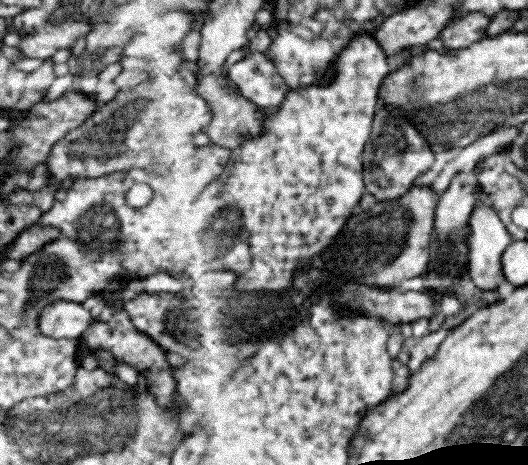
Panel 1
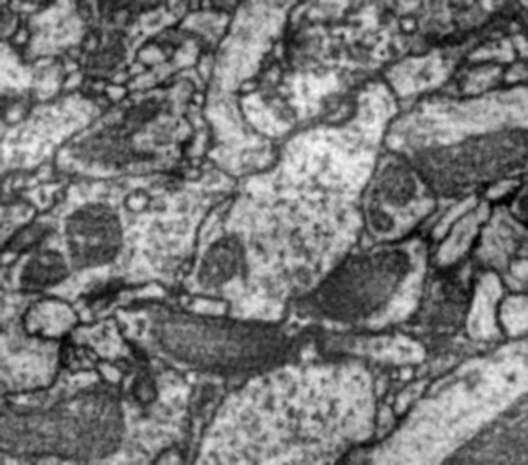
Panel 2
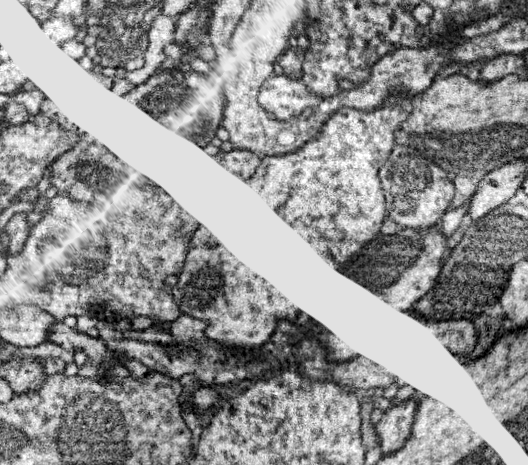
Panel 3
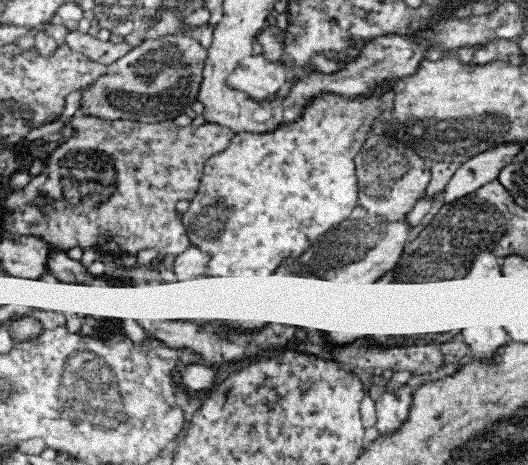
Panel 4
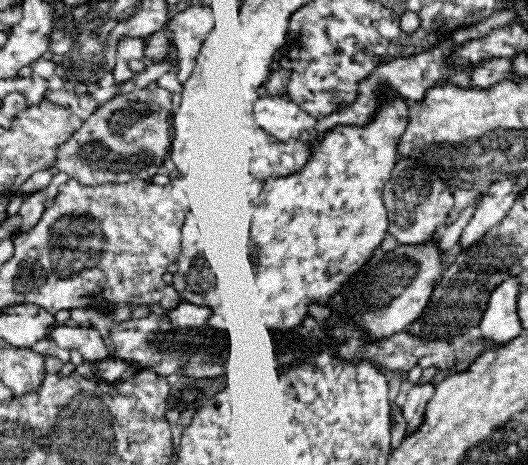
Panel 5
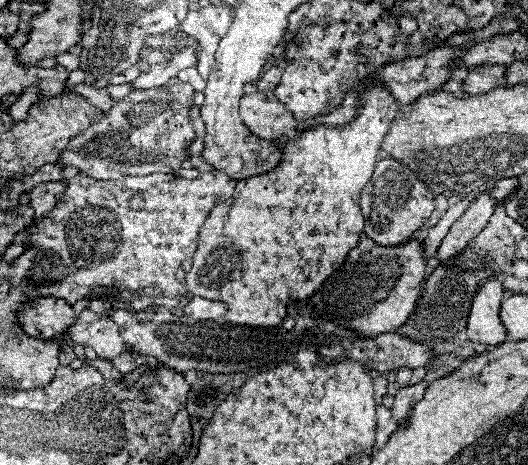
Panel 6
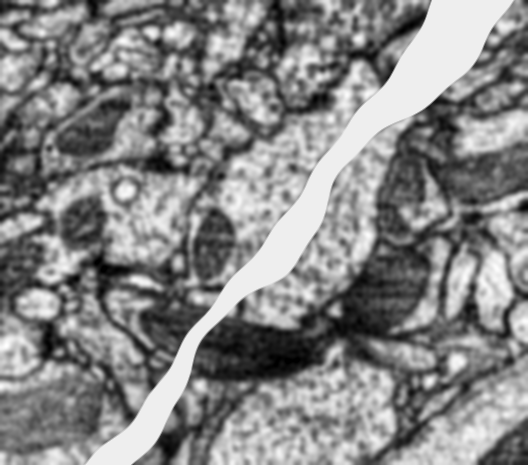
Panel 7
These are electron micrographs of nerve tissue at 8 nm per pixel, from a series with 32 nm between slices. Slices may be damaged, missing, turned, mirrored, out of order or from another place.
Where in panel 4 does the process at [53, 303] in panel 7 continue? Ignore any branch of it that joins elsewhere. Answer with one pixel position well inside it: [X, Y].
[24, 258]

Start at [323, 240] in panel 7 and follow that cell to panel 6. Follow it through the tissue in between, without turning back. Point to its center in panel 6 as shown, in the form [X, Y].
[283, 234]

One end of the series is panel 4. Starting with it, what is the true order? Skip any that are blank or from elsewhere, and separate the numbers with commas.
4, 3, 5, 6, 2, 1, 7

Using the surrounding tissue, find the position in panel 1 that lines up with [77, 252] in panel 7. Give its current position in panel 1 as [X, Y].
[98, 261]

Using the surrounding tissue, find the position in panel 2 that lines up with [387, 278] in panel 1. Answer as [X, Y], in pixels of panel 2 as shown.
[380, 318]

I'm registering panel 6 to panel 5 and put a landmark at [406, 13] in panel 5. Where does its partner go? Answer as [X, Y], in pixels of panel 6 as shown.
[404, 17]

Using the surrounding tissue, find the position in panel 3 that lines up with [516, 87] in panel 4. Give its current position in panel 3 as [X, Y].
[527, 101]

